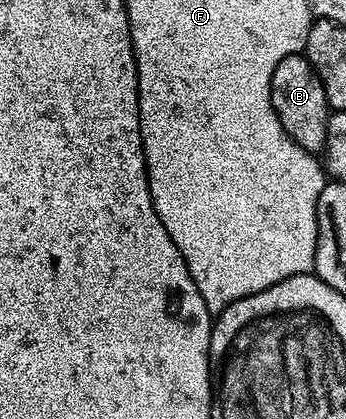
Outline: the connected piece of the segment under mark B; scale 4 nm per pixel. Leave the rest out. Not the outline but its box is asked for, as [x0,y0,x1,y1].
[270,54,330,152]

